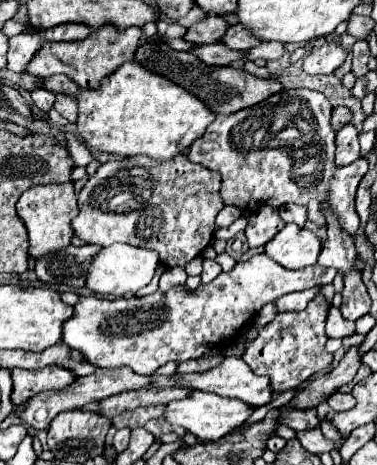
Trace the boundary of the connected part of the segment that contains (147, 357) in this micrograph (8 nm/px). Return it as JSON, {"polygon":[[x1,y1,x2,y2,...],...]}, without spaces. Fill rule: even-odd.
{"polygon":[[265,253,253,255,247,263,237,263,231,271,219,273,211,283,199,285,195,291,185,291,171,287,167,293,153,293,147,297,131,297,131,299,99,299,99,297,79,297,77,305,73,305,73,315,63,321,63,339,71,349,77,349,85,355,85,359,97,367,131,367,137,373,153,373,167,361,185,361,185,359,197,359,209,349,221,345,225,337,237,335,241,327,245,327,253,315,269,301,275,301,277,297,285,295,287,291,301,291,311,289,315,285,327,285,337,275,337,269,321,267,319,263,289,271,283,269,279,263,271,261]]}

